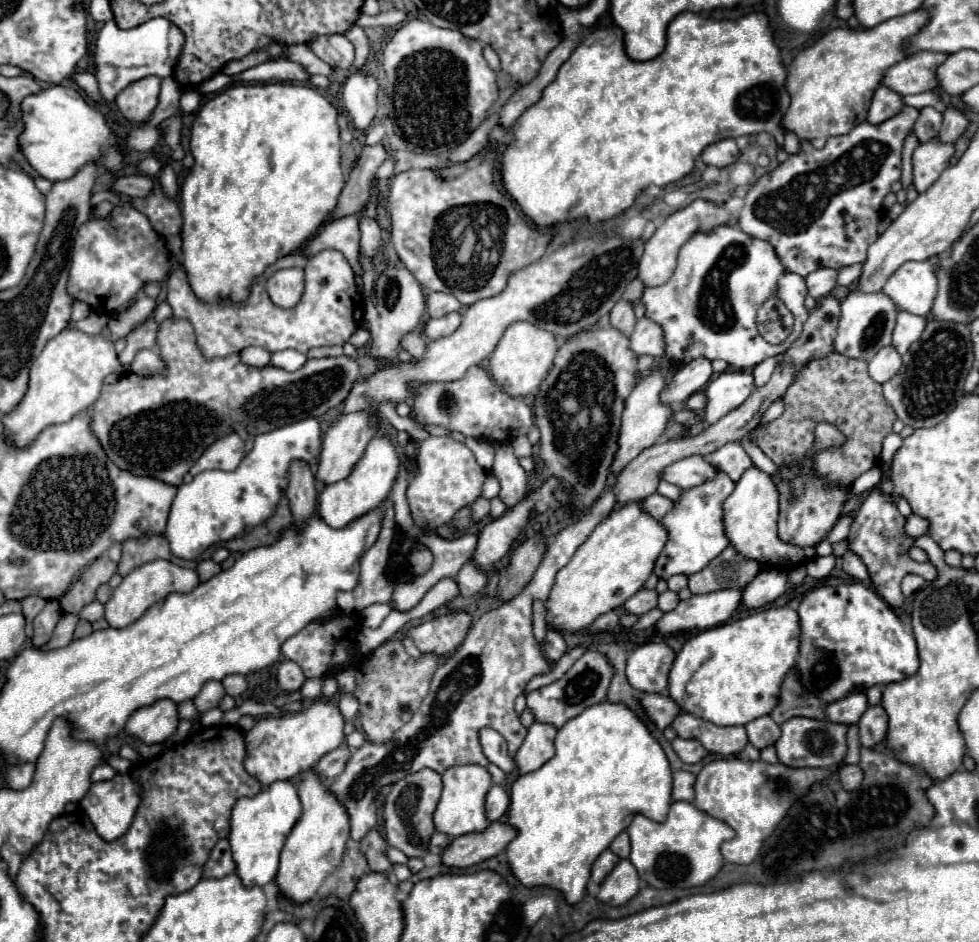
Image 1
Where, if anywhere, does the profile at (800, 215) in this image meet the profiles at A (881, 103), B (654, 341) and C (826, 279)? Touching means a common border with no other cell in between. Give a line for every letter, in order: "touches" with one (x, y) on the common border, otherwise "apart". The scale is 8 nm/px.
A: touches (885, 120)
B: apart
C: touches (823, 268)

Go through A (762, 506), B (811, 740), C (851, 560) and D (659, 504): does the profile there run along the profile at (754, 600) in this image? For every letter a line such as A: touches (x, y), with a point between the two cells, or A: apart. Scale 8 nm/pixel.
A: touches (777, 569)
B: apart
C: apart
D: apart

